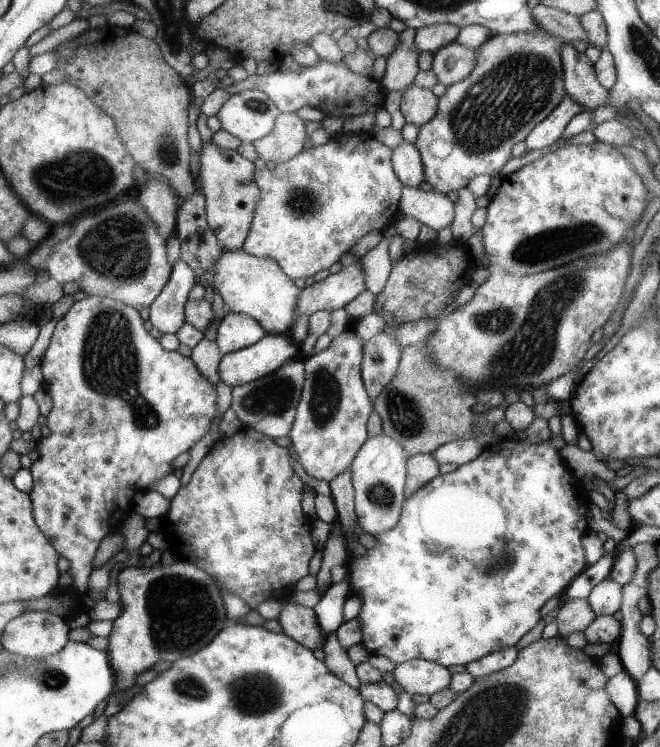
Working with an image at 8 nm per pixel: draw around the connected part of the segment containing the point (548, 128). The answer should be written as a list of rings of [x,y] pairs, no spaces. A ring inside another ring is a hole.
[[[565,95],[561,103],[523,140],[527,144],[528,151],[557,142],[562,137],[562,132],[570,119],[582,111],[584,110],[578,103]]]

